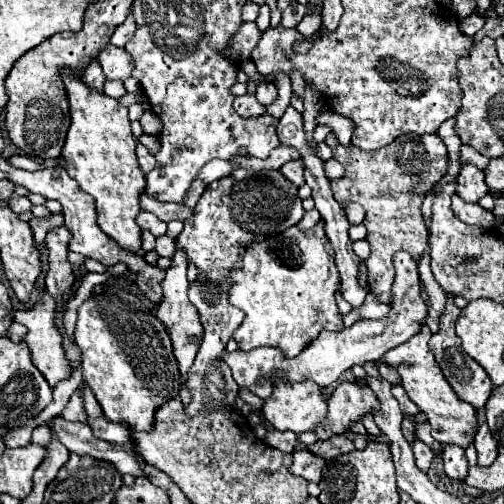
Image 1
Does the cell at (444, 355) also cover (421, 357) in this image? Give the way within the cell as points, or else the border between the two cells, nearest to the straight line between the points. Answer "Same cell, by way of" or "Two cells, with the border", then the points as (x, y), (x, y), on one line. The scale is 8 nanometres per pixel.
Two cells, with the border (434, 334), (429, 341), (429, 349), (435, 356), (435, 361), (439, 364), (441, 373), (445, 376), (447, 383), (456, 393)

